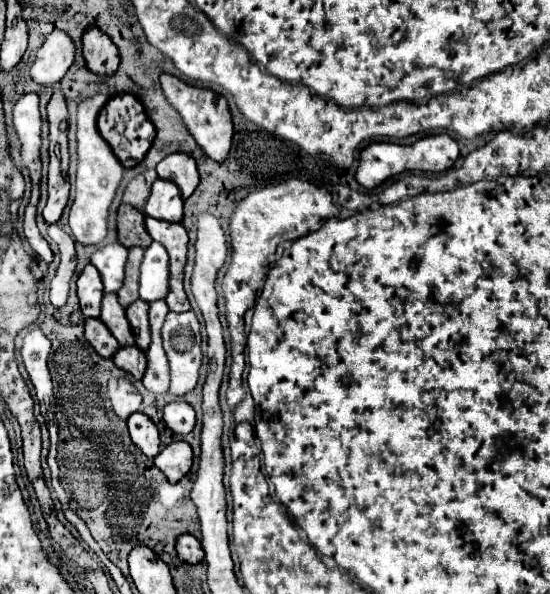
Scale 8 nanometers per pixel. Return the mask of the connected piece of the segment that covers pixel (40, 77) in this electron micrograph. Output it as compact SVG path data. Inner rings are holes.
M54 31L46 37L44 45L38 49L36 61L30 67L30 77L34 83L54 85L64 77L72 61L74 61L72 39L62 31Z

